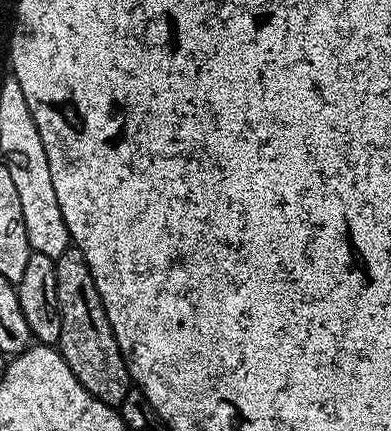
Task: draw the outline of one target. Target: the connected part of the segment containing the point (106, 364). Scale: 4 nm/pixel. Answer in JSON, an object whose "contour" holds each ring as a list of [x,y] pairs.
{"contour":[[[75,247],[67,248],[63,255],[55,258],[53,266],[55,291],[61,312],[60,355],[67,363],[67,367],[71,367],[75,379],[79,379],[79,383],[83,383],[83,387],[87,387],[87,391],[91,391],[95,399],[120,407],[131,387],[129,372],[119,351],[115,331],[111,331],[105,304],[95,287],[95,279],[87,267],[83,251]]]}

